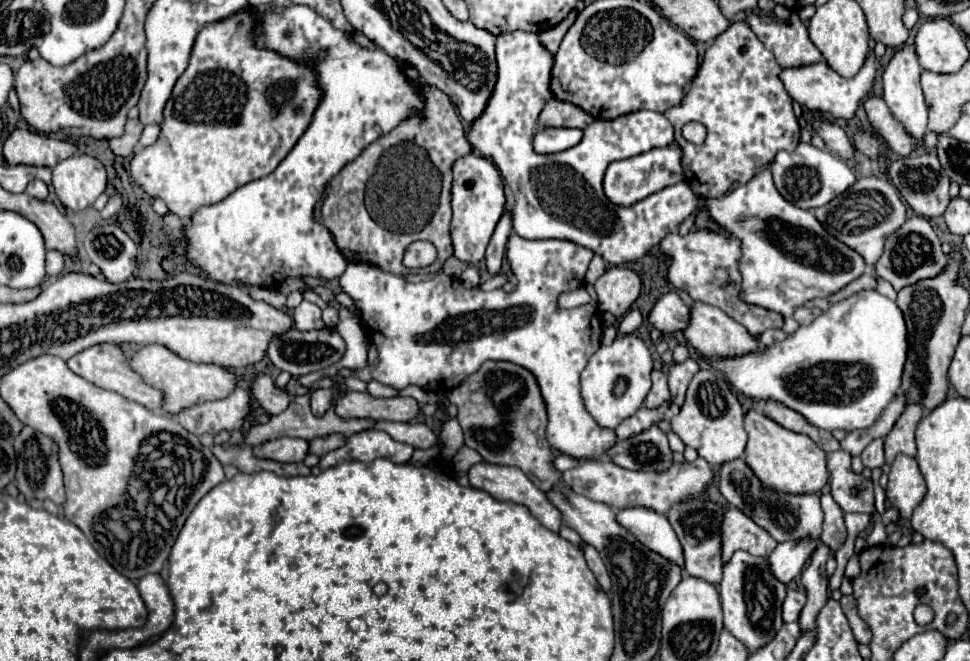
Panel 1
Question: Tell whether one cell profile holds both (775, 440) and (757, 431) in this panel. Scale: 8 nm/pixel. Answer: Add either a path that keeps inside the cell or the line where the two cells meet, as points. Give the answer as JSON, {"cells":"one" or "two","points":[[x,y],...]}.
{"cells":"one","points":[[765,438]]}

